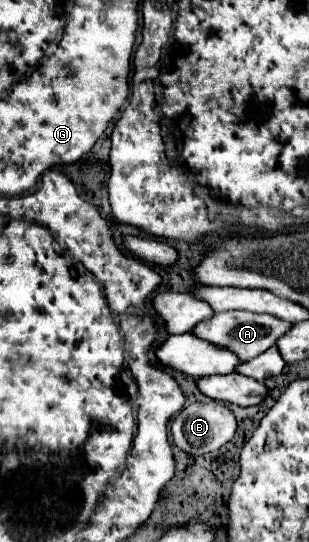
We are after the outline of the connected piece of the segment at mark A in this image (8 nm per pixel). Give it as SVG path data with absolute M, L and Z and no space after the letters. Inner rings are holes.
M231 310L231 312L215 312L209 320L201 320L201 324L195 324L191 332L197 334L197 338L207 340L209 344L229 348L233 354L237 354L237 358L241 362L247 362L247 360L259 356L261 352L265 352L267 348L271 348L289 328L291 328L291 324L277 320L275 316L269 316L269 314Z

